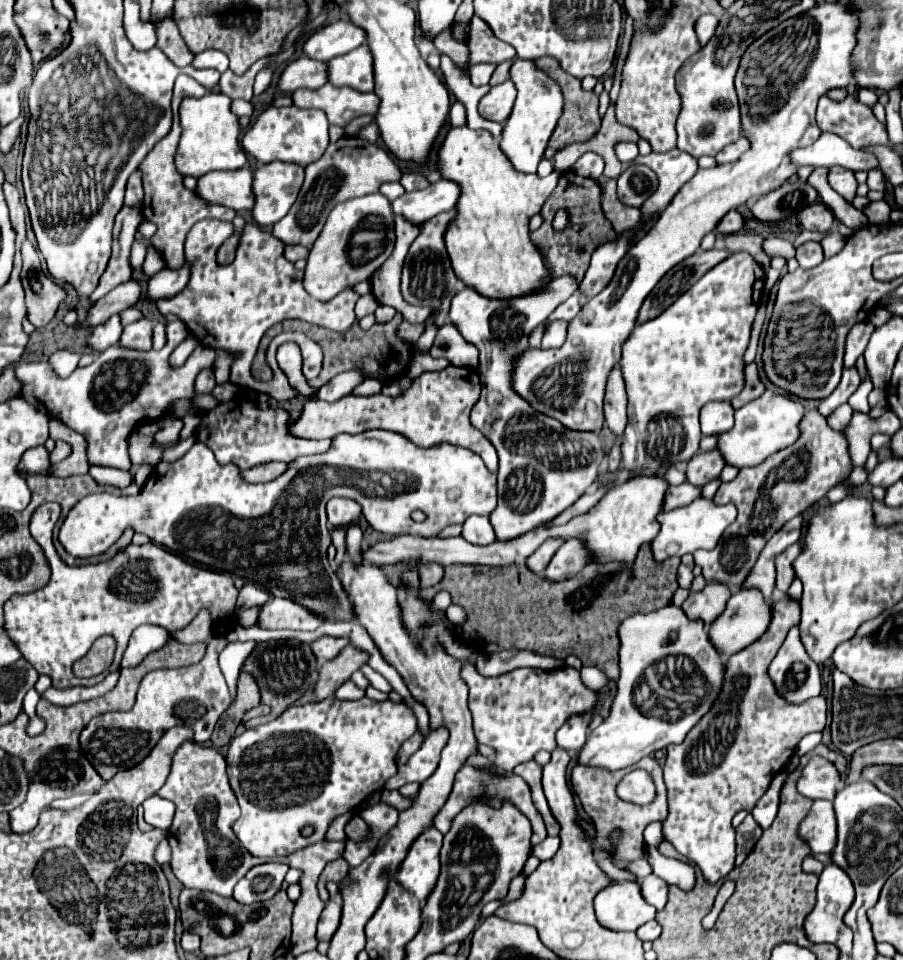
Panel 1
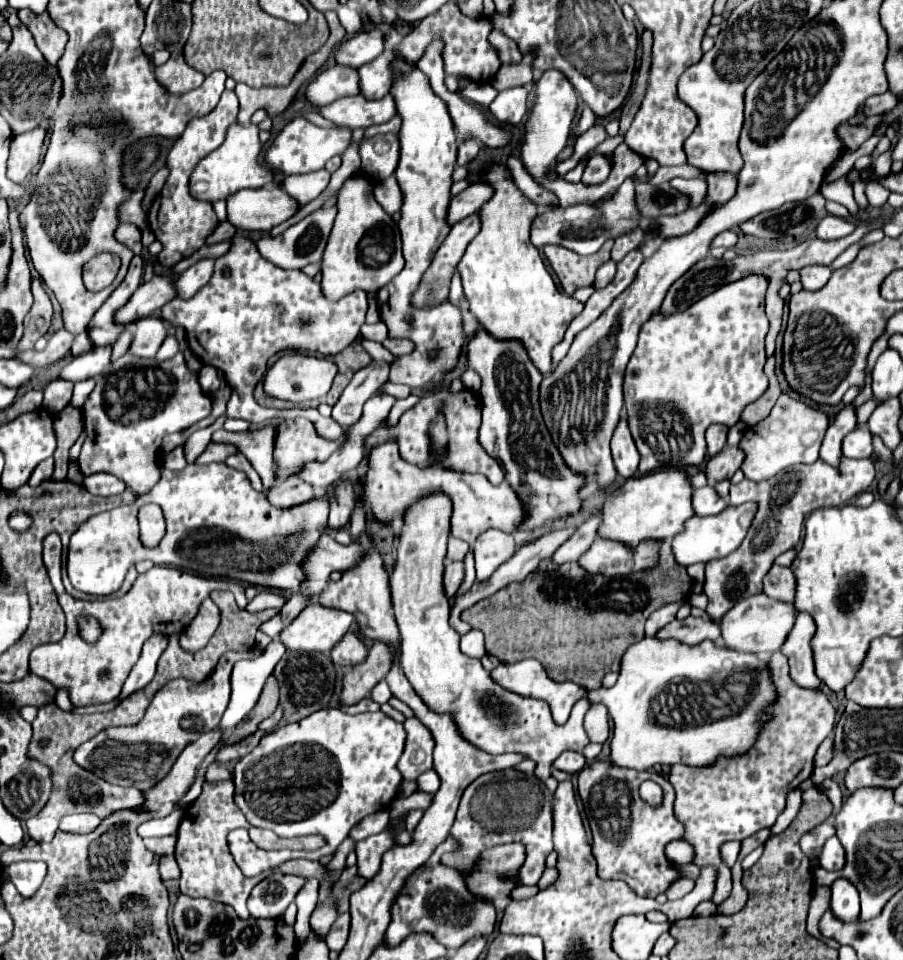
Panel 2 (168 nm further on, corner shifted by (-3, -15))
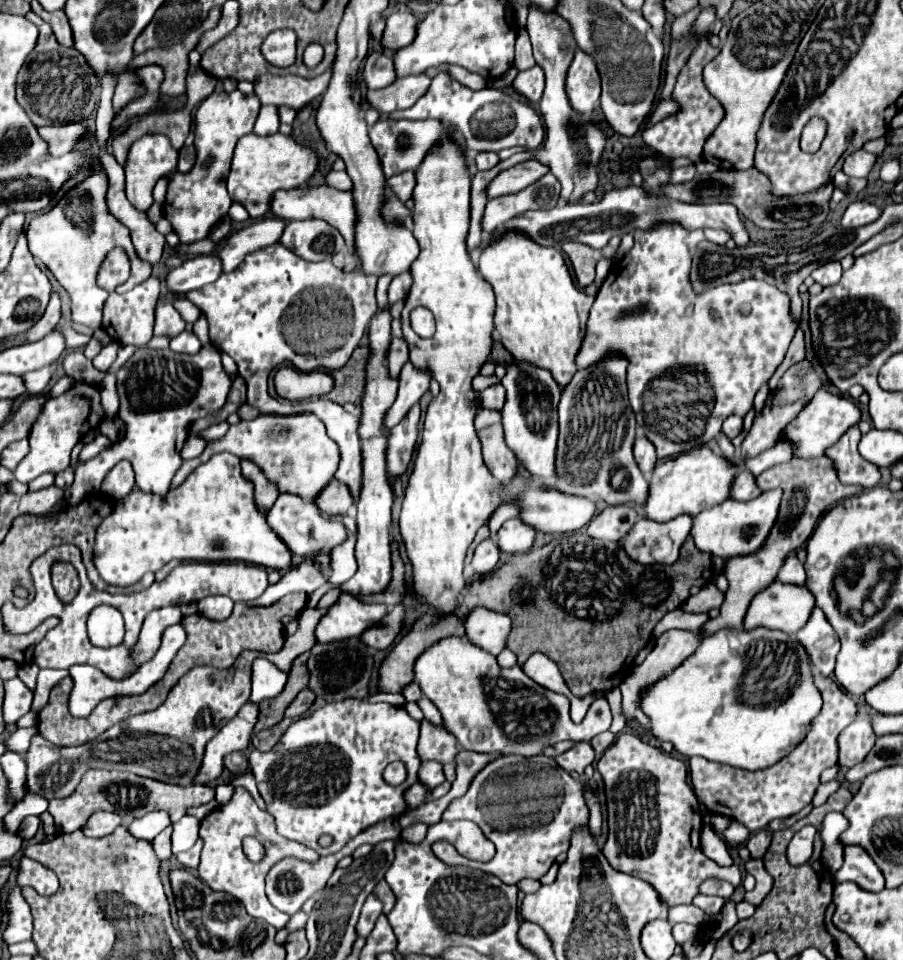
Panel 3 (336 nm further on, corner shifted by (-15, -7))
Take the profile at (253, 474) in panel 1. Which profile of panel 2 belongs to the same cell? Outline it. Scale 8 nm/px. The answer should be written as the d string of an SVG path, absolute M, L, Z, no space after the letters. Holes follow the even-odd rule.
M292 477L284 483L278 483L276 487L272 487L268 491L268 501L280 509L290 509L290 507L302 505L302 503L308 503L314 497L316 497L314 487L310 483L304 483L298 477Z

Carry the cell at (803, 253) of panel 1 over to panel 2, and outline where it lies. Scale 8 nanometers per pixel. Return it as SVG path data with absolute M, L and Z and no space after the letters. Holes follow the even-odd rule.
M812 265L812 267L804 267L800 275L802 275L802 287L808 291L816 291L828 283L832 269L824 265Z

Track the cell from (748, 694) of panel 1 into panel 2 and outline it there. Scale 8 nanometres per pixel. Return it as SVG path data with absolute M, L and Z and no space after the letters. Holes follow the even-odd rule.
M774 653L770 673L778 689L778 703L772 707L774 719L760 733L756 745L738 757L718 759L712 767L672 765L670 783L676 789L674 813L684 823L684 839L694 847L694 863L698 867L718 867L716 905L724 903L732 893L730 869L720 859L720 845L726 841L744 841L764 827L772 827L786 807L788 791L796 789L814 771L814 755L818 745L830 735L836 723L836 709L822 691L808 691L790 679L788 661L782 653Z

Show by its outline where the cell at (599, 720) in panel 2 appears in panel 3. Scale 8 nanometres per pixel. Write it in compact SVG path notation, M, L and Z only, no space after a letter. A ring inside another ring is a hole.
M668 629L668 631L664 631L656 639L656 643L654 643L652 651L648 653L648 657L644 659L644 663L638 665L638 667L634 667L632 673L626 675L626 679L620 683L620 691L622 691L622 713L624 713L626 719L636 719L640 725L646 725L648 723L648 717L636 707L636 695L638 695L640 687L646 687L648 683L654 683L656 679L660 679L660 675L666 675L666 671L672 671L672 667L678 667L688 655L692 655L696 651L696 647L698 647L700 641L702 641L700 629L696 629L696 631Z

